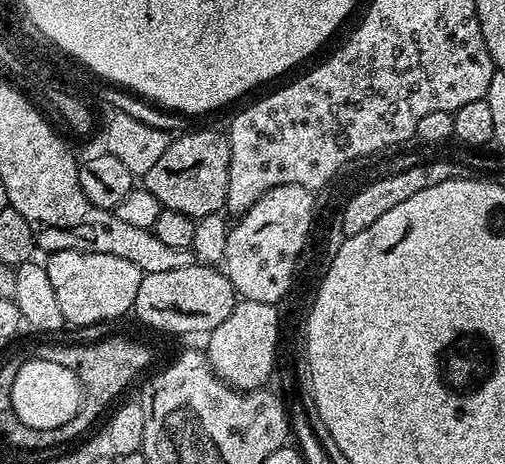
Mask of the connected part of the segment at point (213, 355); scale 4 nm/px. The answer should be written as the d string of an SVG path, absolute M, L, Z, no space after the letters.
M239 299L237 303L235 303L232 314L228 314L228 318L224 318L224 322L220 322L220 326L216 326L209 332L207 340L210 341L204 345L206 359L211 370L217 374L224 383L243 392L252 392L269 385L266 383L269 382L270 375L272 375L273 372L275 375L276 365L280 360L280 355L278 356L278 310L279 309L272 304Z

